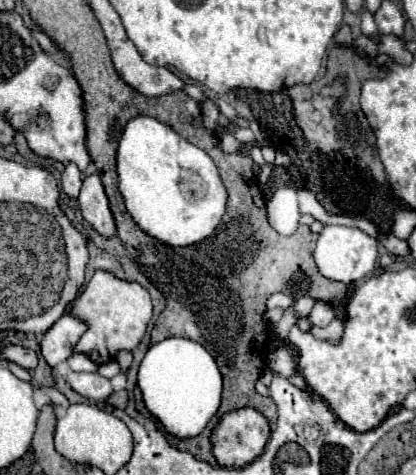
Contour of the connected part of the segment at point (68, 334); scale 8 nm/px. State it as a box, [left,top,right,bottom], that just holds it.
[40,315,86,367]

